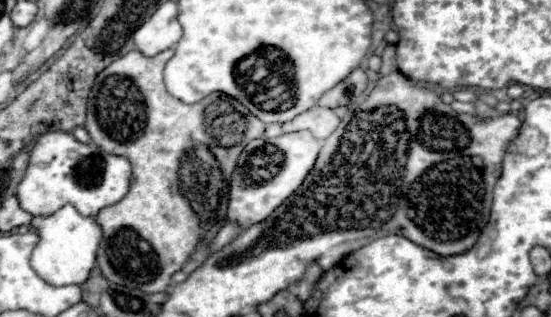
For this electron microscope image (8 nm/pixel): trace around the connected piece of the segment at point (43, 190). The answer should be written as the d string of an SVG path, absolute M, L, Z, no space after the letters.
M50 131L38 139L30 155L28 171L18 185L20 205L40 217L54 215L64 205L74 205L84 217L96 217L100 209L118 203L130 187L130 163L124 157L108 155L94 143L80 143L70 133Z

